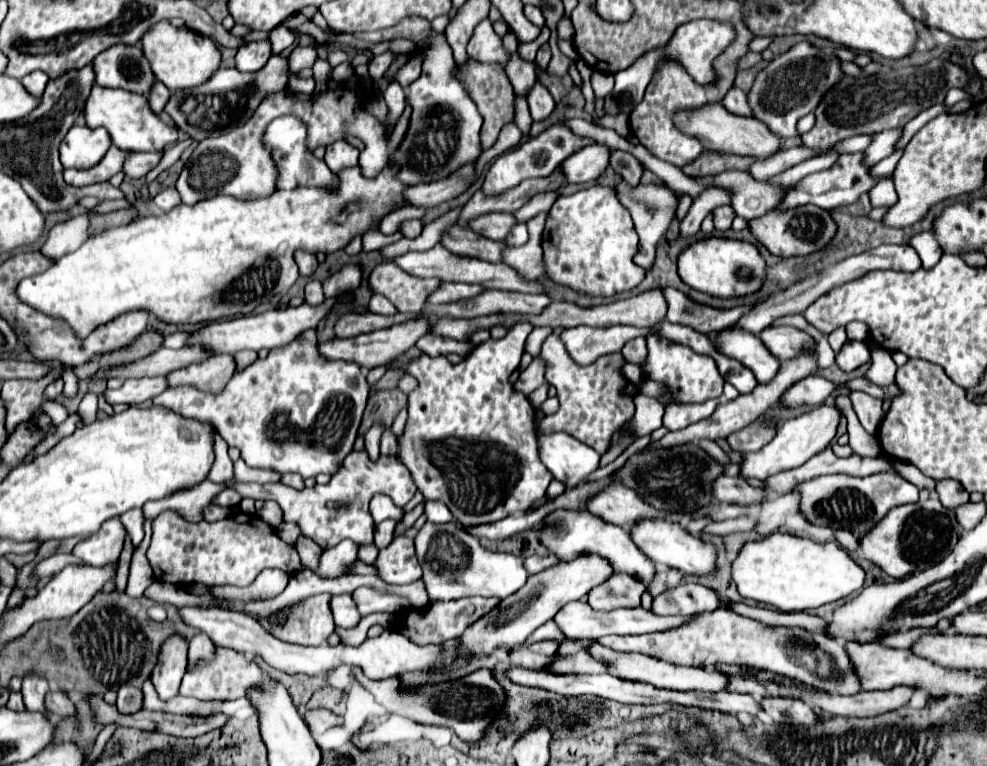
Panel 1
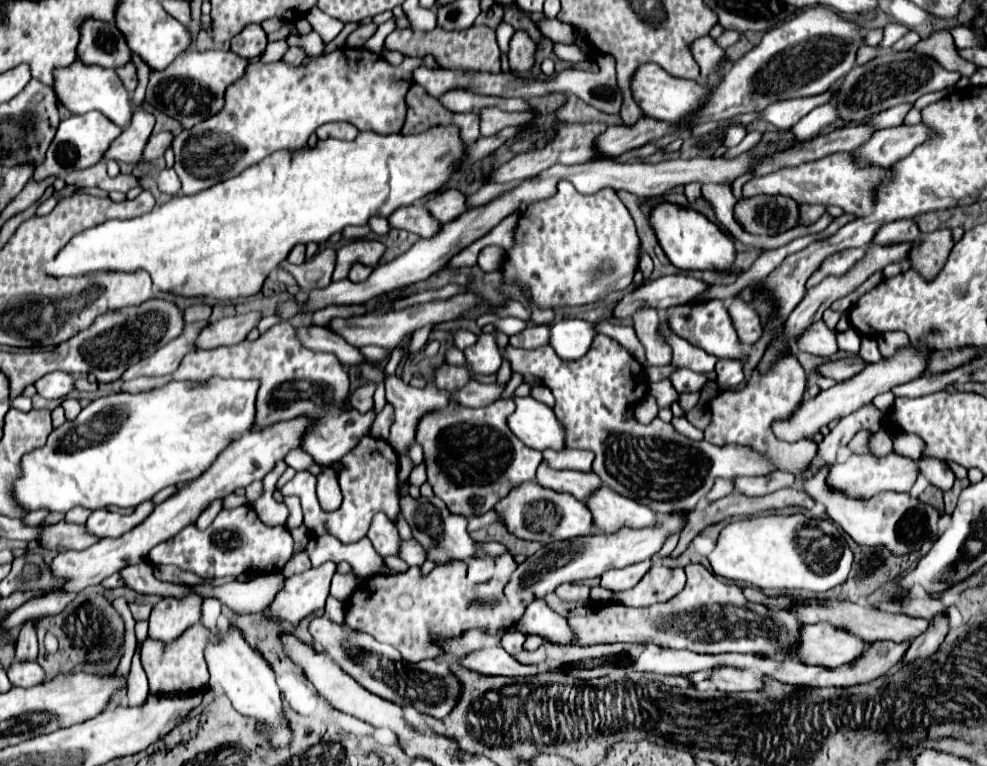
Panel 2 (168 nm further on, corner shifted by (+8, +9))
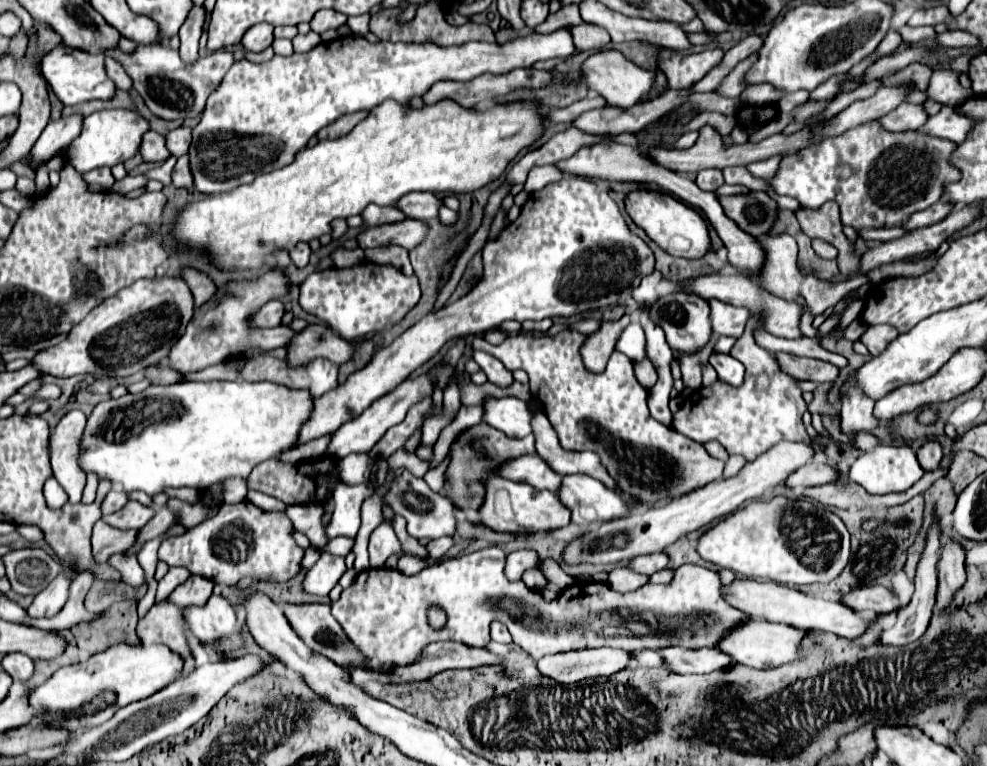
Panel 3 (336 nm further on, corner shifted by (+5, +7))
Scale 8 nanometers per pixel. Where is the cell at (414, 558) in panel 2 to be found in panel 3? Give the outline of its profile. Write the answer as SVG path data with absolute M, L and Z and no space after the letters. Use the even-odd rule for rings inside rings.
M440 537L440 539L434 539L426 545L426 551L428 551L428 557L432 559L440 559L446 555L446 551L454 545L454 539L452 537Z

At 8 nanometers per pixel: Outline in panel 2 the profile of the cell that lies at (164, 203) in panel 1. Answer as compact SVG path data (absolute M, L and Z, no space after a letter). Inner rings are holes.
M163 169L161 175L159 175L159 181L157 181L159 189L167 195L177 195L181 191L181 181L175 173L175 169Z

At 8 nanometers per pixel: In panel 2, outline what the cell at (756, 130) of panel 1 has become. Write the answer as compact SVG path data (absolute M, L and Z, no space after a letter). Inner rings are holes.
M645 63L637 67L637 71L631 77L631 93L643 115L655 117L661 121L677 123L681 119L687 119L703 101L703 97L709 93L707 87L699 85L697 81L687 81L687 79L677 79L671 77L667 71L663 71L655 63Z

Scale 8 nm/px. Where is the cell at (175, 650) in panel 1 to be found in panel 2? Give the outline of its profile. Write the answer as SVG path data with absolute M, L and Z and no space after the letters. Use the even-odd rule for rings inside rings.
M197 593L185 597L163 597L151 611L149 635L165 643L201 619L203 599Z

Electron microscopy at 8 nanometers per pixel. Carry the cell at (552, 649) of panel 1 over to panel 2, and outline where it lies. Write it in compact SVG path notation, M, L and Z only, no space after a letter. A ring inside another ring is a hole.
M509 631L509 633L505 633L505 635L501 637L501 647L503 647L507 653L517 655L517 653L521 651L523 641L525 641L525 635L523 635L523 633L519 633L519 631Z

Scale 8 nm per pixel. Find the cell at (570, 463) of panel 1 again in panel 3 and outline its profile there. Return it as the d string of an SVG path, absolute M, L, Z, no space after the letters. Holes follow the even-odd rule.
M502 397L502 399L486 399L484 401L484 421L508 437L520 439L532 433L532 413L528 403L516 397Z

